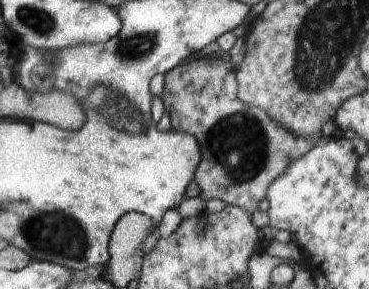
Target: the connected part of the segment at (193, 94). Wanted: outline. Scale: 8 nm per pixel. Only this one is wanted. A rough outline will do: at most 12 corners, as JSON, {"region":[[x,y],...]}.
{"region":[[231,61],[163,74],[173,131],[202,150],[194,181],[252,215],[269,183],[327,139],[243,103]]}

